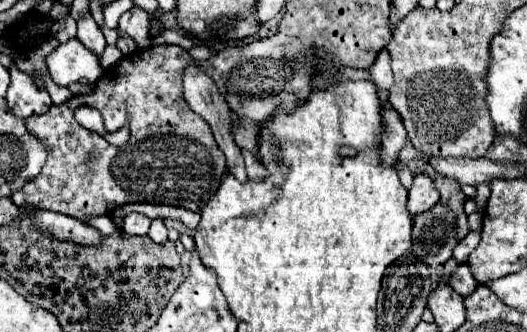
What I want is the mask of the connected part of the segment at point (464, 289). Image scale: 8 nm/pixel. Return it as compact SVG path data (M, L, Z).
M461 264L453 274L451 274L451 288L457 290L461 296L471 294L477 288L477 282L469 270L467 264Z

